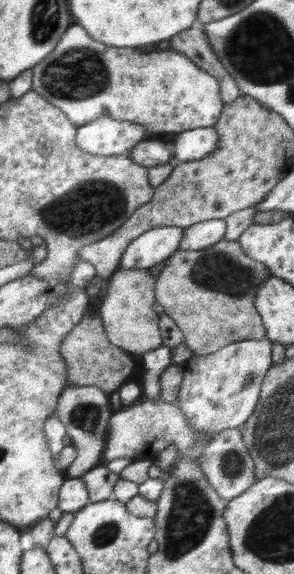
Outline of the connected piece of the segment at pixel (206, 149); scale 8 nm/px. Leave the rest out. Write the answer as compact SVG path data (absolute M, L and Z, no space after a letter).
M212 126L185 130L176 136L170 145L172 162L178 163L194 161L207 156L218 147L220 138Z

